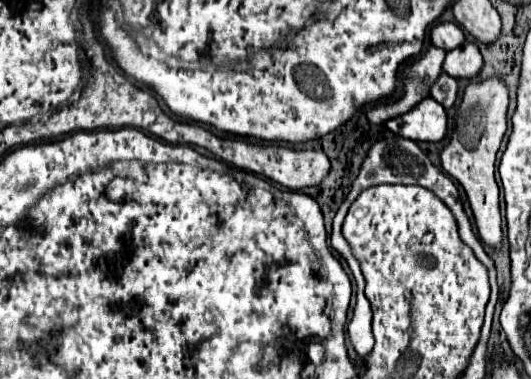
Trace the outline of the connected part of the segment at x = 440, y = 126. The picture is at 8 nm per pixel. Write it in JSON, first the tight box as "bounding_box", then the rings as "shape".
{"bounding_box":[385,96,447,142],"shape":[[[427,96],[409,112],[387,120],[385,126],[391,132],[415,142],[439,142],[447,132],[447,112],[439,102]]]}

